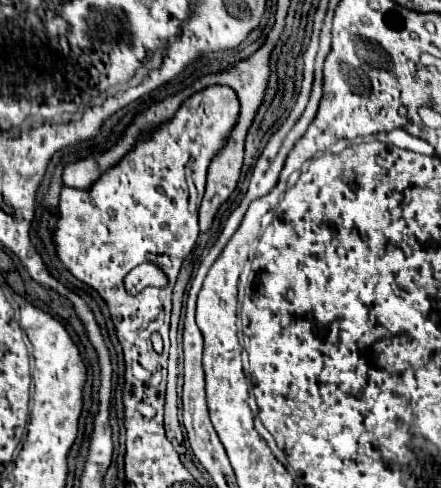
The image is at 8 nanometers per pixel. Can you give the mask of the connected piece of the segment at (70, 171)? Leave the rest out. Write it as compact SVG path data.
M84 159L84 161L78 161L64 169L64 185L86 191L98 181L100 175L102 175L102 171L100 171L98 163L94 159Z

